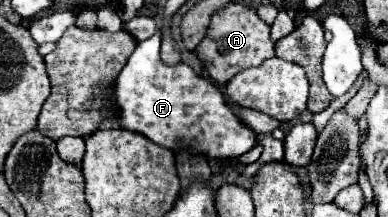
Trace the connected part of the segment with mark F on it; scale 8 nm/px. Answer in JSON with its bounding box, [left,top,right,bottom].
[114,34,258,160]

